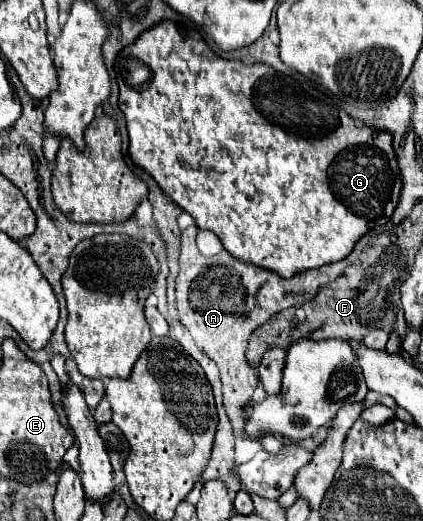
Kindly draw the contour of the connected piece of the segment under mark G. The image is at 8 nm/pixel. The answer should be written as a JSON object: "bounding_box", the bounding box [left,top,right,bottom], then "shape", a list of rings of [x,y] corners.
{"bounding_box":[115,21,401,279],"shape":[[[175,21],[157,23],[155,27],[151,27],[151,31],[143,31],[143,35],[135,39],[135,43],[119,51],[115,59],[115,75],[119,85],[119,109],[123,111],[127,121],[129,155],[133,163],[141,167],[145,173],[149,173],[157,181],[161,191],[195,219],[199,229],[213,231],[221,239],[223,247],[235,259],[249,261],[263,269],[271,269],[277,275],[289,279],[299,271],[315,269],[347,257],[361,235],[365,235],[373,227],[385,225],[393,215],[393,209],[399,201],[401,175],[391,147],[391,135],[379,133],[377,129],[367,125],[357,127],[353,119],[339,107],[339,101],[323,85],[313,83],[301,75],[289,77],[277,73],[273,67],[261,63],[243,65],[241,61],[221,59],[209,49],[209,45],[205,43],[199,31],[189,29]]]}

